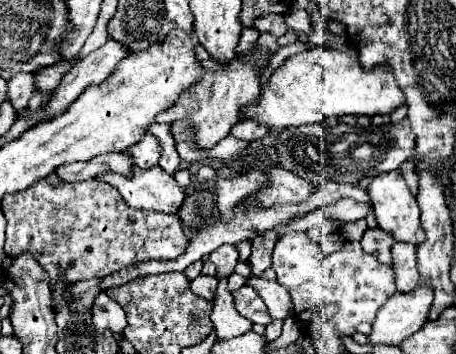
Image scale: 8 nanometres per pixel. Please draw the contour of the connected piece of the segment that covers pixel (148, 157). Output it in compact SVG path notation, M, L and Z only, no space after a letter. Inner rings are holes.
M144 134L140 138L140 144L132 144L132 148L128 148L128 154L132 154L134 164L138 168L158 166L158 158L160 158L158 140L154 136L150 136L150 134Z

